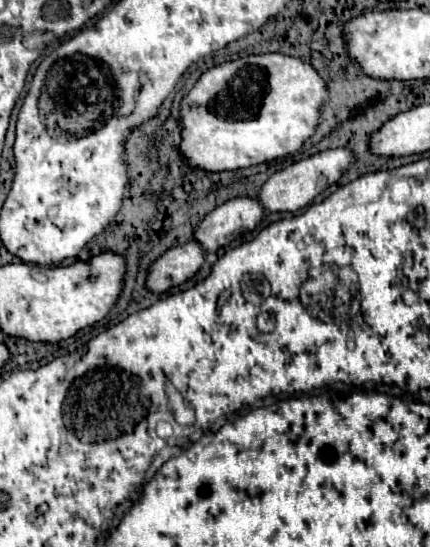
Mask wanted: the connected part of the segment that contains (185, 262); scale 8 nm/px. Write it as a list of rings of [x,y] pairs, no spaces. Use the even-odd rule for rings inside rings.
[[[197,240],[175,246],[167,250],[159,260],[155,260],[147,278],[147,288],[157,294],[163,294],[173,286],[191,280],[203,268],[203,264],[205,250]]]

